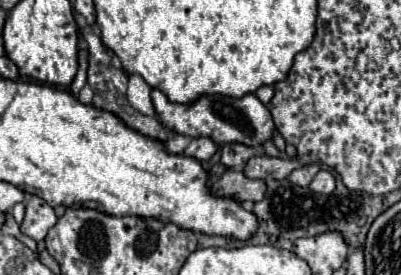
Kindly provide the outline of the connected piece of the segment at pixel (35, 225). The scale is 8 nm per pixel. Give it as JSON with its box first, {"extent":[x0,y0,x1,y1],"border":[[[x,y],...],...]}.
{"extent":[20,196,56,242],"border":[[[32,196],[28,202],[26,202],[26,216],[24,216],[24,222],[20,226],[22,234],[34,238],[36,242],[42,242],[48,234],[48,230],[56,224],[56,214],[54,214],[54,208],[38,198],[38,196]]]}

